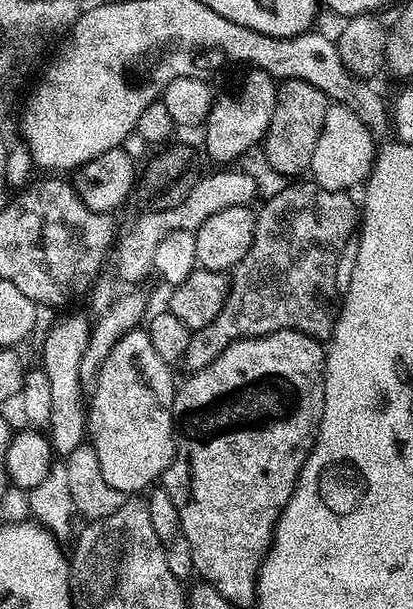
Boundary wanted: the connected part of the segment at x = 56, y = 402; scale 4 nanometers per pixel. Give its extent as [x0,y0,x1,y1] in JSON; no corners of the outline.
[41,314,91,457]

